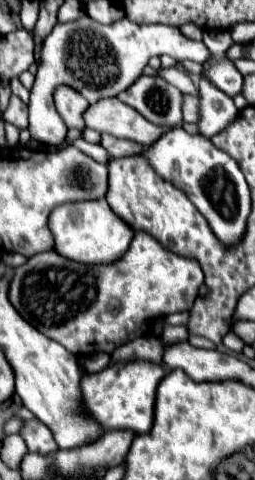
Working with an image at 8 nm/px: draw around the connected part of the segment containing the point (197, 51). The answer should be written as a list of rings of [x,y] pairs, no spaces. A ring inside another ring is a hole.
[[[81,17],[71,23],[57,23],[53,31],[45,37],[41,49],[41,63],[35,75],[35,83],[31,87],[29,97],[29,131],[31,137],[45,145],[59,145],[67,127],[61,115],[53,105],[53,91],[59,85],[68,85],[76,89],[92,105],[97,101],[115,97],[121,89],[125,91],[143,71],[147,61],[153,55],[171,55],[173,59],[191,59],[203,63],[209,57],[203,41],[193,41],[185,37],[179,27],[169,27],[163,23],[139,25],[129,19],[121,19],[113,25],[101,25],[91,17]],[[75,65],[75,71],[69,67]],[[85,83],[99,83],[99,87],[91,87]]]

